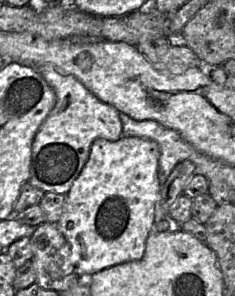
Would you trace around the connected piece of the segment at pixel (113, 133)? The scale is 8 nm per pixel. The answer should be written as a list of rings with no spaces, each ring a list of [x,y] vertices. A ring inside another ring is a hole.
[[[27,64],[27,66],[39,72],[56,95],[54,108],[37,130],[32,141],[28,182],[45,193],[66,195],[86,164],[93,142],[97,139],[117,141],[121,138],[122,124],[119,111],[114,106],[99,100],[73,75],[63,74],[50,64]]]

